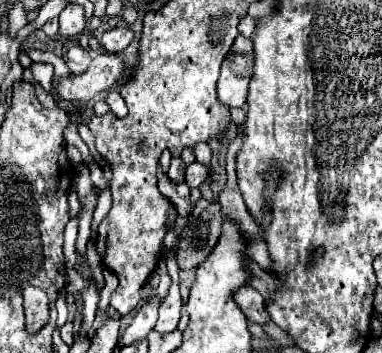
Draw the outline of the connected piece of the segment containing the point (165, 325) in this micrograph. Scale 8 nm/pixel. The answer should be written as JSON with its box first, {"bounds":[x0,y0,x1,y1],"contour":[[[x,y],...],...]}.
{"bounds":[154,280,182,334],"contour":[[[176,280],[176,282],[172,282],[168,296],[160,304],[160,316],[158,316],[154,330],[162,332],[162,334],[174,332],[178,326],[178,320],[180,320],[180,310],[182,310],[182,298],[180,298],[178,280]]]}

